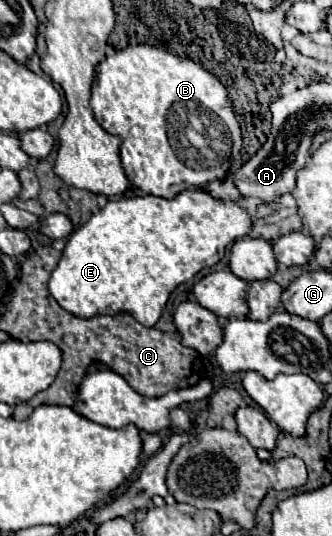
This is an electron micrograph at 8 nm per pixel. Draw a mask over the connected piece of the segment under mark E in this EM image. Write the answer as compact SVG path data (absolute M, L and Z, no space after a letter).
M202 188L184 190L172 200L158 196L110 200L100 212L92 214L86 224L68 236L62 258L50 276L50 294L64 310L78 318L128 312L140 324L154 326L162 316L170 292L178 284L194 278L202 268L216 266L224 258L226 246L248 236L252 224L254 216L238 200L220 200Z

